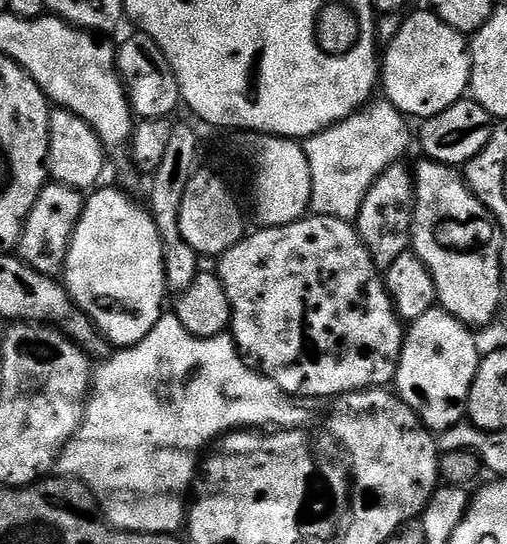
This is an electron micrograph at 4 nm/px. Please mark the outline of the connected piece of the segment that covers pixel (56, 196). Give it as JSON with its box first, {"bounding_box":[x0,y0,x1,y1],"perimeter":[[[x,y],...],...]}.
{"bounding_box":[17,185,84,274],"perimeter":[[[44,185],[37,195],[37,203],[33,203],[23,224],[17,246],[19,260],[39,273],[58,274],[67,258],[67,248],[77,227],[77,219],[81,217],[84,200],[84,194],[80,190],[70,189],[68,185]]]}

